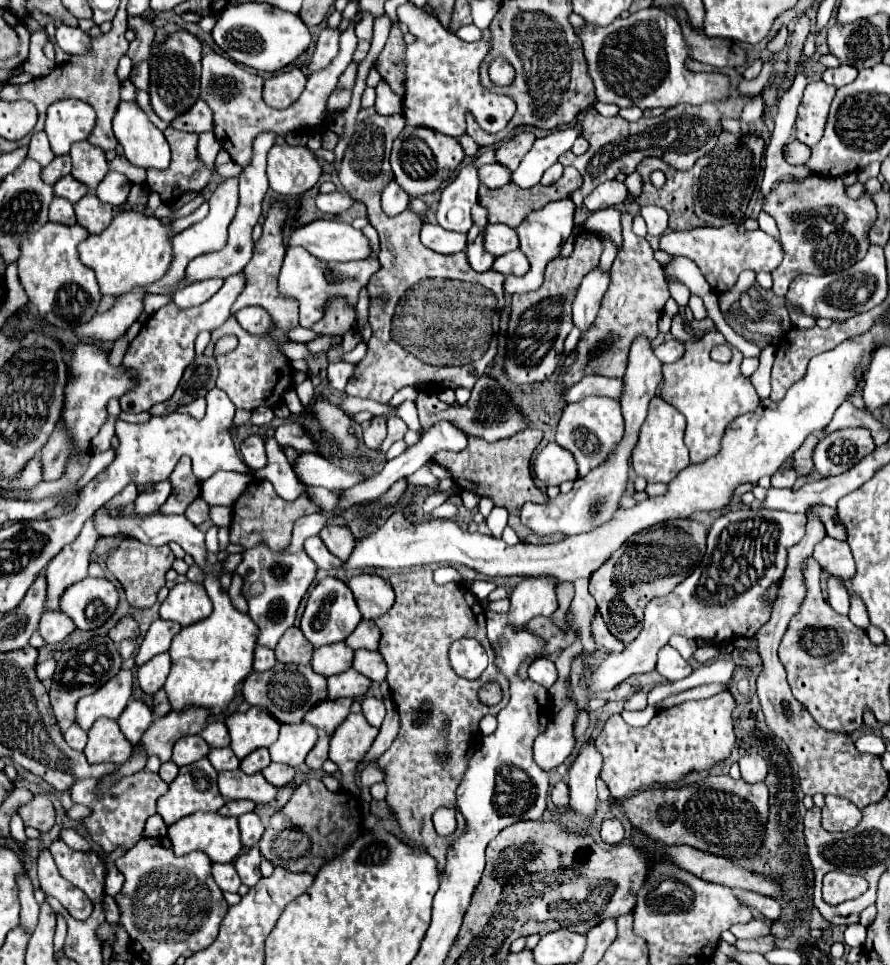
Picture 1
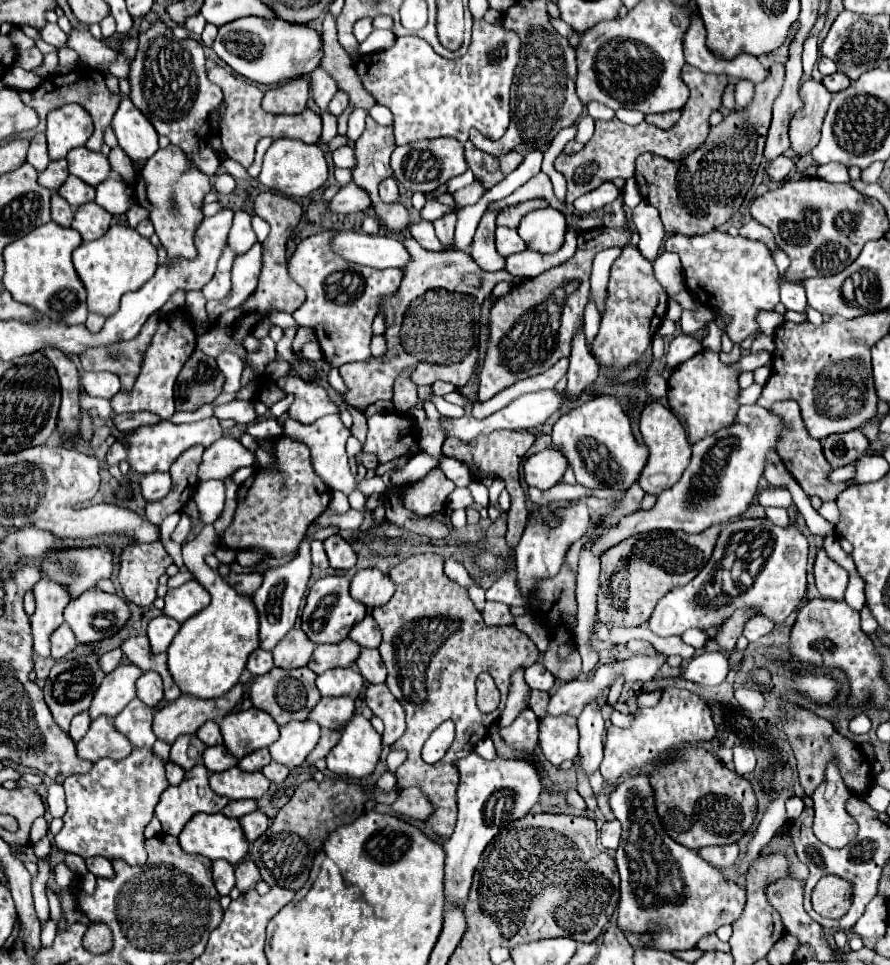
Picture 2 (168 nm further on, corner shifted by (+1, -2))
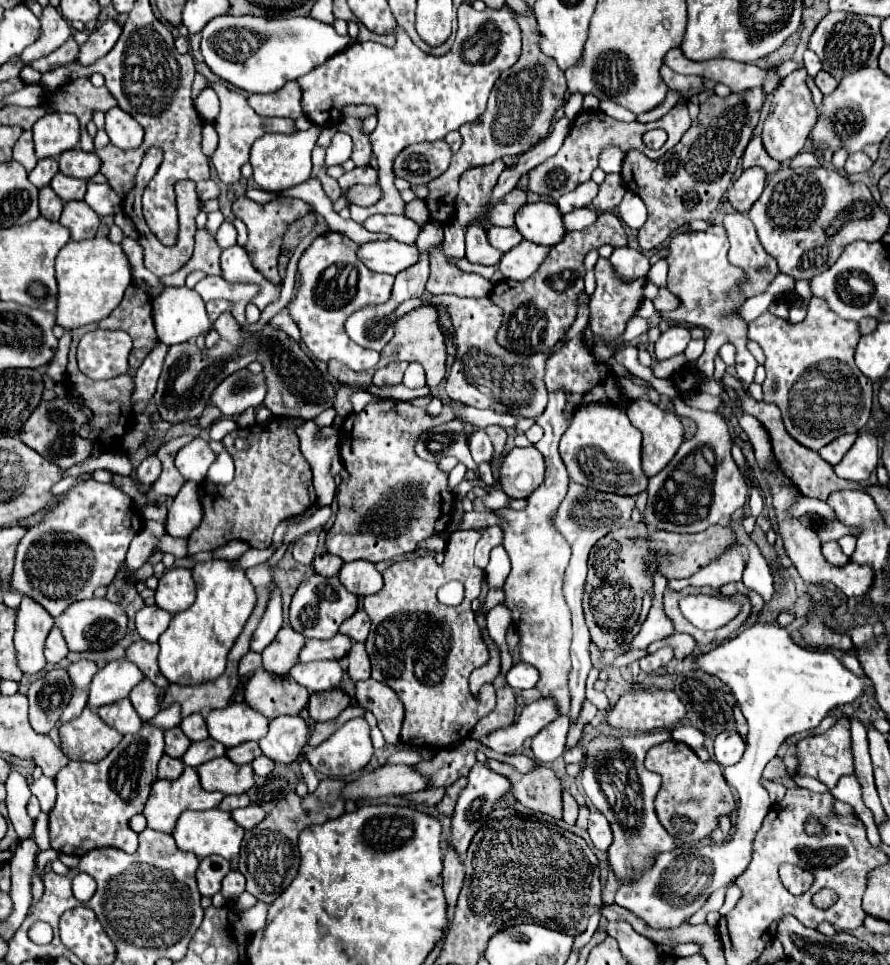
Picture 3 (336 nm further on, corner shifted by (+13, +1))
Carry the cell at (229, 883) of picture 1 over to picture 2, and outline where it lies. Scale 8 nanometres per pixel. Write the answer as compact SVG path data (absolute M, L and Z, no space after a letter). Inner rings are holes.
M218 860L212 864L214 886L220 896L226 896L234 888L234 866L226 860Z

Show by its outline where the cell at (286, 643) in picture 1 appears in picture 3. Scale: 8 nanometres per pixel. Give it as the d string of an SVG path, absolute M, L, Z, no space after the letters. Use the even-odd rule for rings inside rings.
M282 627L276 639L262 651L262 665L276 675L286 675L298 663L298 653L304 643L306 639L292 627Z

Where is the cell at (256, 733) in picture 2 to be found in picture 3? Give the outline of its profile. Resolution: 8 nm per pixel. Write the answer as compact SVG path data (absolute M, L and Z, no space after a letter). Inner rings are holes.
M230 703L224 709L210 711L206 725L210 737L228 749L246 741L260 741L268 731L268 719L248 703Z

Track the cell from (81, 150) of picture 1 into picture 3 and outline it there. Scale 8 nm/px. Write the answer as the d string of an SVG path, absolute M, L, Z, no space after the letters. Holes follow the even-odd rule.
M70 149L58 157L58 165L60 165L60 173L88 181L100 171L100 157L96 153Z

